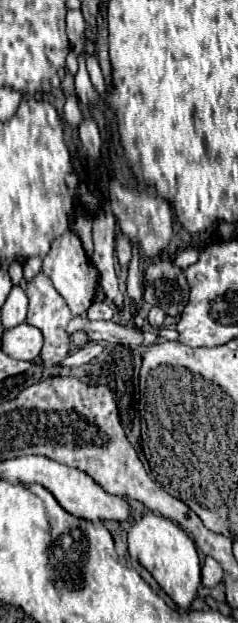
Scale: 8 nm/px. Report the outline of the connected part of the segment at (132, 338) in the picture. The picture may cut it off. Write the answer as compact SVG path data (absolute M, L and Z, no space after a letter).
M75 316L71 324L67 326L67 332L73 334L75 330L85 330L91 340L95 342L111 342L111 344L127 344L127 346L141 346L143 344L143 332L135 326L123 326L113 320L107 322L93 322L85 316Z

